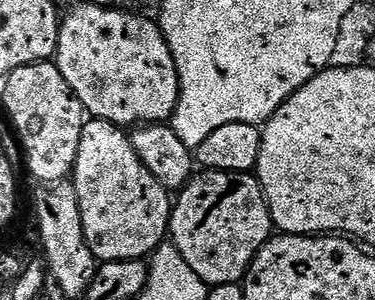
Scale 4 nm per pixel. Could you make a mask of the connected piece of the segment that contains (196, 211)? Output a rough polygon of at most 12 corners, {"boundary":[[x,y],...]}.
{"boundary":[[203,170],[168,235],[206,284],[241,284],[272,238],[253,174]]}

